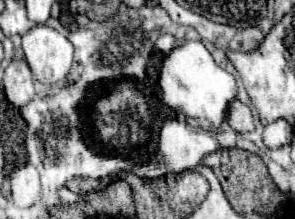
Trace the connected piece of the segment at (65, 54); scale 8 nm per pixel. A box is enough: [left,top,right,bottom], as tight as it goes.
[23,25,73,85]

